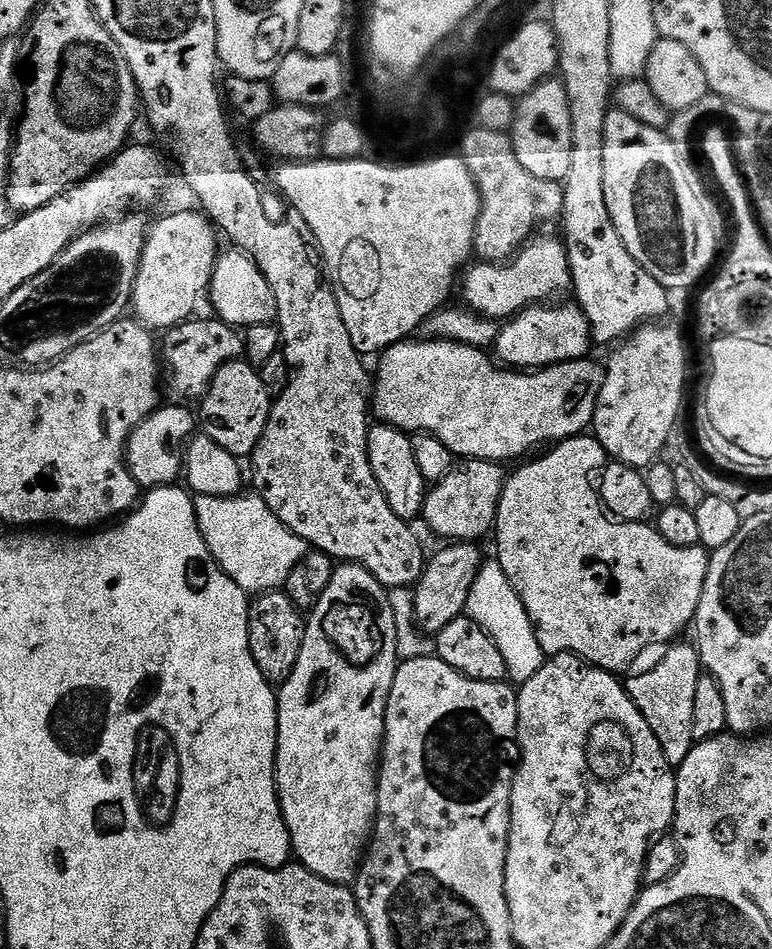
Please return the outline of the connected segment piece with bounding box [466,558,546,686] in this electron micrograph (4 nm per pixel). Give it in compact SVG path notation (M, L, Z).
M492 558L490 562L481 563L478 578L474 578L474 586L468 595L468 607L466 614L502 650L502 658L508 667L507 679L513 685L519 686L530 682L538 670L542 670L546 659L546 653L536 637L536 627L533 626L532 620L526 614L526 606L522 606L522 598L510 586L510 578L506 578L506 570L502 570L500 561Z

